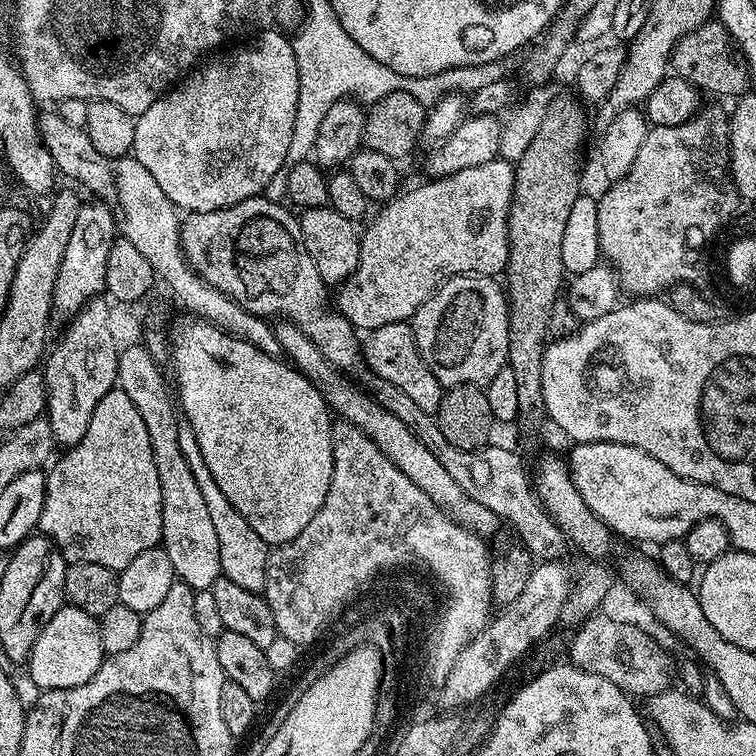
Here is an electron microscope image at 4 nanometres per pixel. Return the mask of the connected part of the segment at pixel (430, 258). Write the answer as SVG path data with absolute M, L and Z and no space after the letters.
M497 158L486 162L482 166L470 166L470 170L458 170L458 174L441 176L429 179L429 184L420 184L417 188L412 188L408 193L397 195L396 199L389 200L383 205L384 208L376 217L371 217L372 225L368 229L363 229L360 238L360 253L358 254L358 266L350 279L339 285L336 296L335 311L344 316L352 327L363 330L365 333L372 332L378 326L390 326L390 322L408 322L412 315L431 298L433 292L446 280L451 280L453 276L491 276L499 277L508 267L508 207L512 204L512 178L514 168L511 163L507 164L504 158Z

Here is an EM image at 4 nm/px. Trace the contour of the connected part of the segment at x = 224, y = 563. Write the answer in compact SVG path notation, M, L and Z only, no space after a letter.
M186 422L178 423L178 447L182 449L182 458L186 458L186 463L194 473L194 479L198 481L198 490L202 490L206 510L210 510L210 522L214 525L218 537L218 558L222 575L246 590L263 593L270 545L262 538L258 538L254 526L250 526L250 522L246 522L246 518L242 518L242 514L238 514L234 506L230 506L230 498L226 498L226 494L218 490L214 474L210 474L206 458L202 458L202 450L198 450L198 438L194 438L194 430Z

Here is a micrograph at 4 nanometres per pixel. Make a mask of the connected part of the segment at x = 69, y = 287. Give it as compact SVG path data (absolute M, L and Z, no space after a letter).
M95 198L81 203L78 218L74 218L74 230L70 230L70 242L66 242L66 254L62 254L62 266L58 270L58 282L54 286L53 309L57 313L75 314L90 300L104 292L106 262L110 259L110 246L117 239L116 223L112 211L103 200Z

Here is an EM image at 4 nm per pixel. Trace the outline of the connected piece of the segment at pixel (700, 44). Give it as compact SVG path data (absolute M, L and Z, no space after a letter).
M709 22L698 26L690 34L686 34L674 46L670 61L671 71L690 82L703 93L738 98L745 95L751 87L749 68L746 66L740 47L732 41L719 22Z

